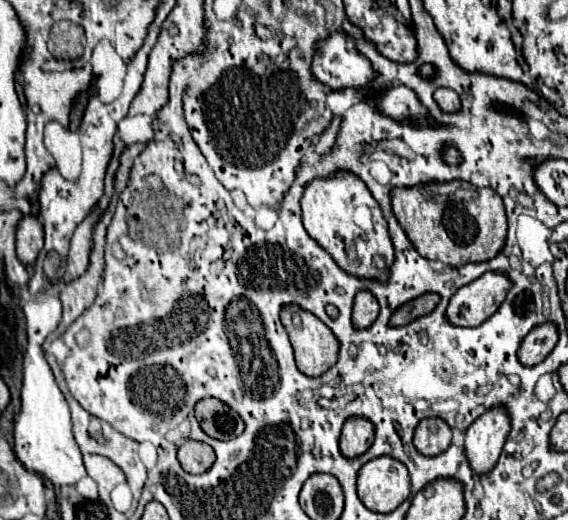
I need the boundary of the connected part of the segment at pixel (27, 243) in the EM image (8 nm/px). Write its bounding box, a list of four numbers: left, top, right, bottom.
[17,217,43,267]

